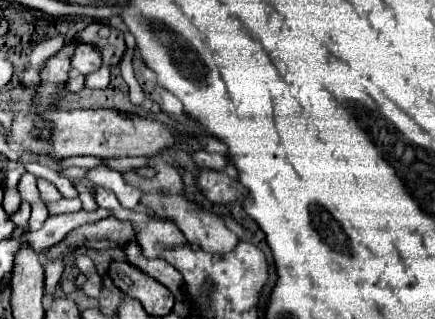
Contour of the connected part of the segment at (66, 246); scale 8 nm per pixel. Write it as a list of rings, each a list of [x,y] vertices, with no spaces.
[[[106,217],[90,225],[82,225],[72,229],[60,243],[46,251],[46,259],[50,261],[68,261],[70,253],[78,251],[80,247],[88,249],[110,249],[114,243],[134,241],[134,227],[128,221],[120,221],[116,217]]]

